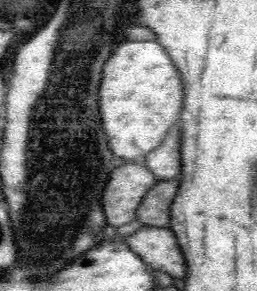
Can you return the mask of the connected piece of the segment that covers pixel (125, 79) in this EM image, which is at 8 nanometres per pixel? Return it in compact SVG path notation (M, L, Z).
M126 41L122 43L112 59L108 59L104 67L104 77L100 85L100 113L102 113L102 125L108 135L112 155L122 159L143 160L150 151L154 151L168 136L172 125L178 123L180 109L184 105L184 86L180 79L180 72L172 63L168 52L156 41Z

